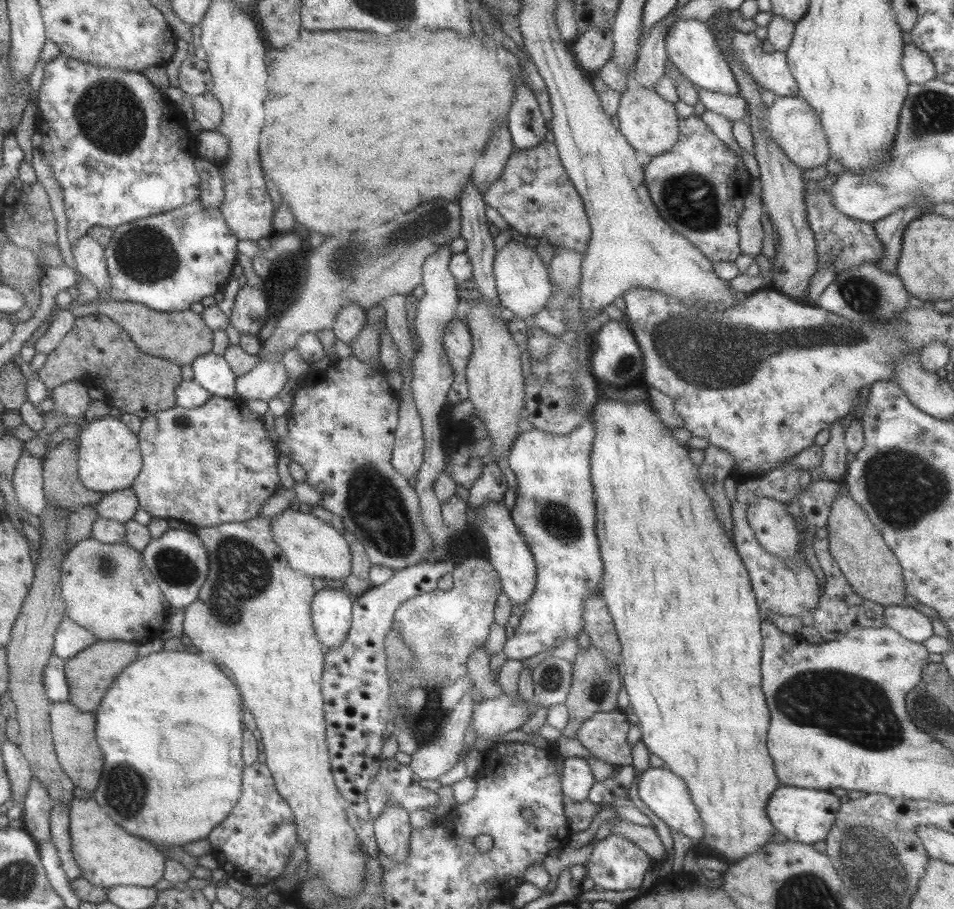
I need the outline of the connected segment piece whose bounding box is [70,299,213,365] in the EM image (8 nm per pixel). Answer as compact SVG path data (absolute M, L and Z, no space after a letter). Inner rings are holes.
M94 299L87 304L70 308L71 314L76 318L89 316L89 314L102 314L108 316L112 322L123 328L128 338L141 352L157 356L175 364L191 364L197 356L207 354L212 346L212 331L203 323L202 316L190 309L171 312L151 310L138 303L130 301L105 302Z

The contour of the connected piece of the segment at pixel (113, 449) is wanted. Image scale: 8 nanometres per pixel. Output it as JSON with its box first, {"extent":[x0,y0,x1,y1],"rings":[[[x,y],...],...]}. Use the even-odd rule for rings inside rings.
{"extent":[77,415,142,493],"rings":[[[105,415],[88,421],[78,438],[77,472],[85,488],[100,493],[130,488],[142,467],[142,456],[138,437],[118,417]]]}

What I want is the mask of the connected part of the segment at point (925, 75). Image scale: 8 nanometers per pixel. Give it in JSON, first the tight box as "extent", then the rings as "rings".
{"extent":[900,42,936,84],"rings":[[[912,42],[904,44],[900,66],[908,84],[923,84],[936,76],[935,67],[928,54]]]}

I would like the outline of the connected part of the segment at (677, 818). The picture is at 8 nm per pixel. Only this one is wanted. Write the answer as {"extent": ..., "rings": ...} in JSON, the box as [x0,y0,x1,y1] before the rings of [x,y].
{"extent":[637,767,703,842],"rings":[[[649,767],[639,777],[637,786],[637,796],[649,811],[652,811],[665,825],[683,836],[687,836],[695,842],[702,842],[703,828],[701,820],[698,818],[697,810],[691,803],[691,795],[687,791],[685,784],[677,776],[674,776],[667,767]]]}

